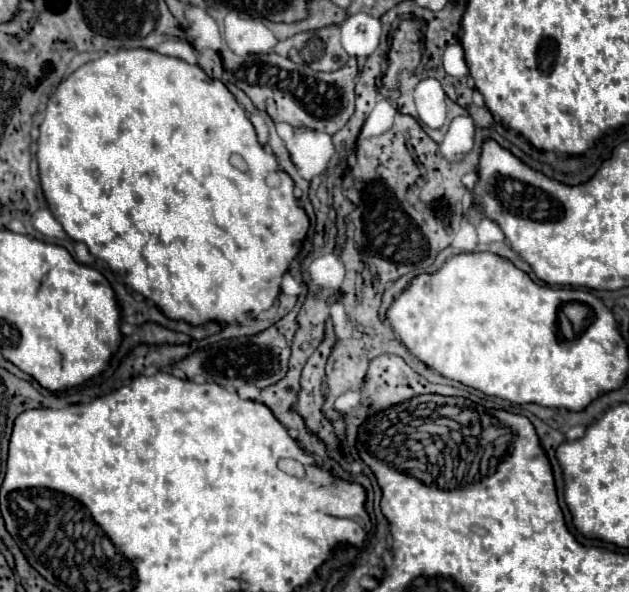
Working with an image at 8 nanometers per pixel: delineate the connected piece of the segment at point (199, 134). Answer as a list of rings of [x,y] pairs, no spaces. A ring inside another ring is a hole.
[[[149,49],[109,51],[103,57],[85,63],[83,67],[73,71],[65,81],[61,81],[53,97],[47,101],[45,121],[39,127],[35,157],[39,163],[39,181],[43,181],[47,205],[65,229],[65,233],[73,241],[85,243],[93,257],[103,259],[113,271],[123,277],[123,281],[133,291],[141,293],[145,299],[151,299],[169,319],[185,321],[189,325],[205,325],[211,321],[243,323],[247,319],[257,319],[259,313],[273,307],[281,295],[281,279],[287,273],[287,267],[299,255],[301,245],[307,239],[311,227],[307,213],[301,209],[293,193],[295,185],[291,177],[285,171],[279,171],[277,157],[257,141],[253,123],[249,121],[245,109],[229,93],[229,89],[221,81],[211,79],[201,67]],[[233,153],[241,155],[247,161],[249,175],[237,171],[229,163],[229,157]]]

